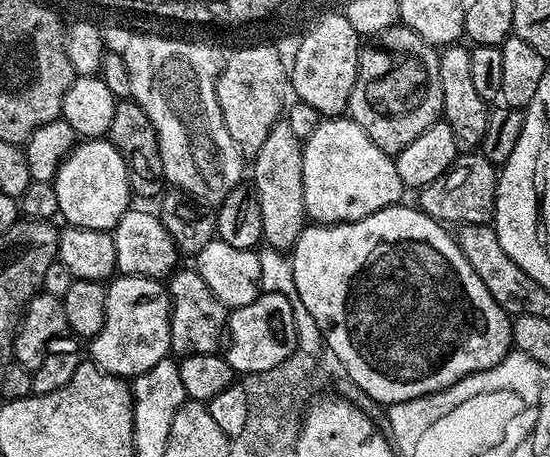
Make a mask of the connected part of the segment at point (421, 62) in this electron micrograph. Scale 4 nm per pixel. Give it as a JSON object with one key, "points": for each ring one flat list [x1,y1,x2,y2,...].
{"points":[[396,23,385,31,374,34,371,41,359,50,359,70,355,76,353,89,349,95,347,113,369,135,369,139,381,151,392,155,400,153,425,127,429,127,443,112,441,99,441,79,439,78,439,54,436,46,421,39,402,23]]}

